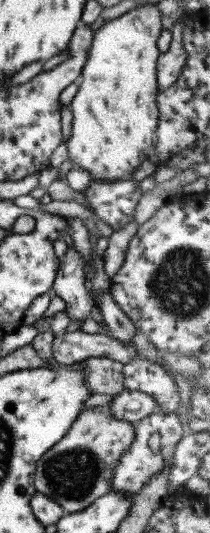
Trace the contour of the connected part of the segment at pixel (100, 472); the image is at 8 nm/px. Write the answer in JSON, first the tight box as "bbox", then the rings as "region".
{"bbox":[31,405,133,513],"region":[[[107,405],[81,410],[66,434],[36,461],[31,477],[33,489],[67,513],[85,510],[97,497],[110,491],[113,467],[133,438],[132,423],[115,419]]]}

